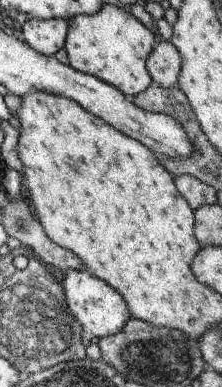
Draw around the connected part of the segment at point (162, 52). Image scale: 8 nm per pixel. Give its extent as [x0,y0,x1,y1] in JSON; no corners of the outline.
[146,40,181,88]

